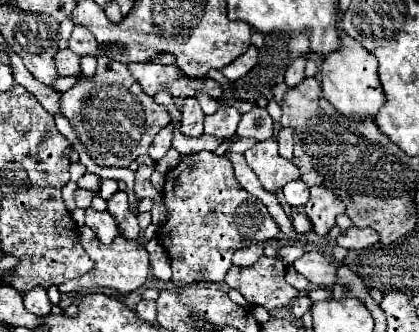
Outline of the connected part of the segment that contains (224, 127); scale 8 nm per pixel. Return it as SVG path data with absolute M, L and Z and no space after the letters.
M222 105L214 115L204 119L204 133L214 135L218 139L236 135L236 127L240 123L240 113L232 105Z

